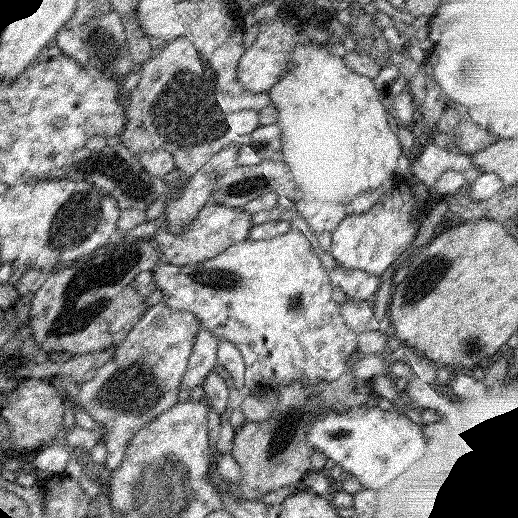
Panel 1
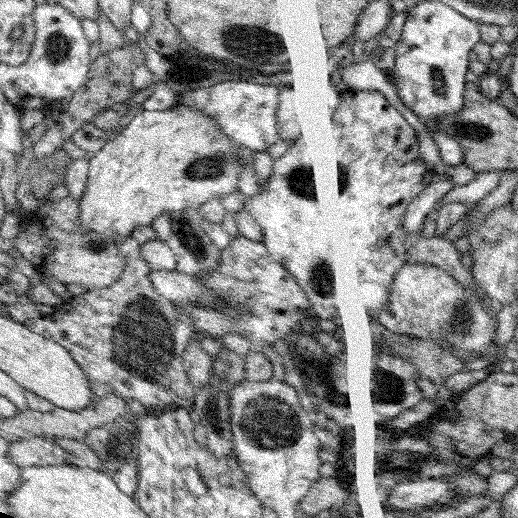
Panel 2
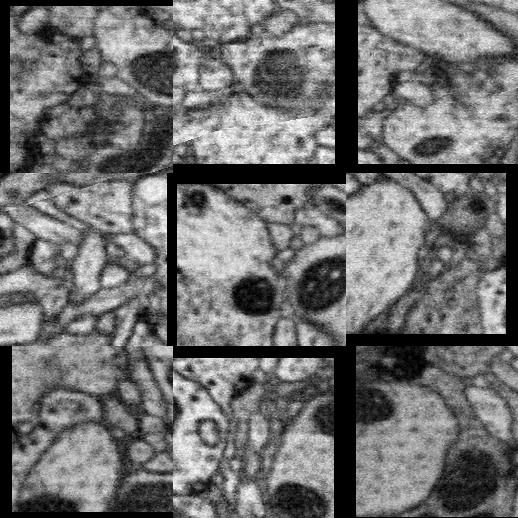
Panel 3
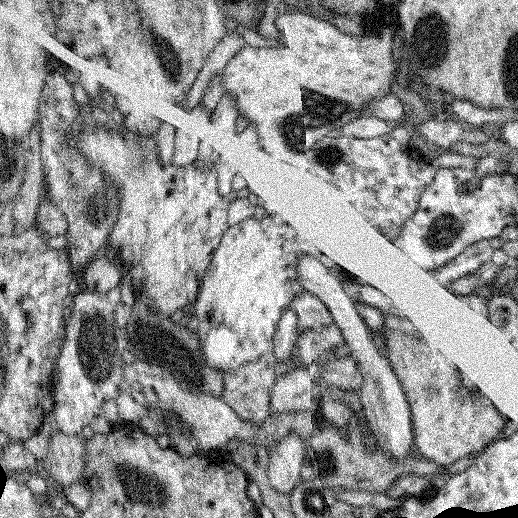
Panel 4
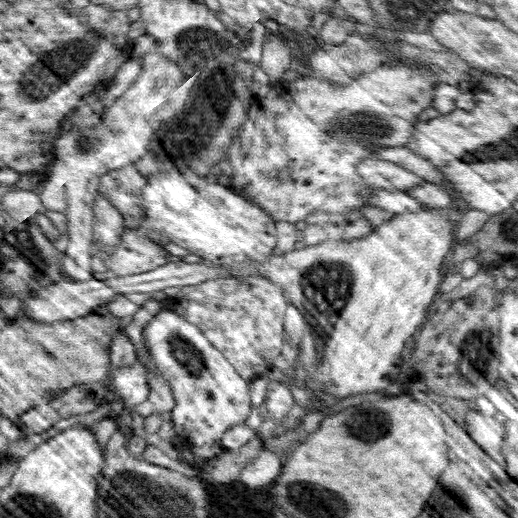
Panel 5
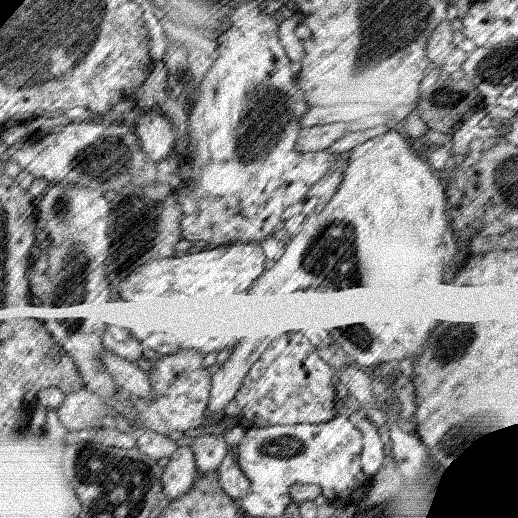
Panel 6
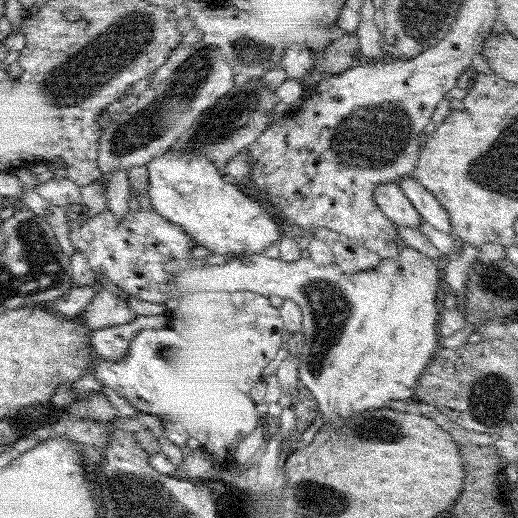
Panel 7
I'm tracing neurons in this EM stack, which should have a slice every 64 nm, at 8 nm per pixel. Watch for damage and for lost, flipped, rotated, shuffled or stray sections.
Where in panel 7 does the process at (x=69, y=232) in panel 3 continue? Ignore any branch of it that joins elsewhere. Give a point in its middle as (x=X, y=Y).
(x=61, y=193)

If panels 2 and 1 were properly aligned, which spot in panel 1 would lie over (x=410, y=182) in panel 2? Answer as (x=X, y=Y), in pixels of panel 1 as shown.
(x=258, y=369)

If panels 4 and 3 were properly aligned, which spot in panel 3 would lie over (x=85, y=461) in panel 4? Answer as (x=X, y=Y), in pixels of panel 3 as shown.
(x=68, y=27)

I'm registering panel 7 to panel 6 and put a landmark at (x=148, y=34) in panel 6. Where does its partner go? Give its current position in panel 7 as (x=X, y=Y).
(x=349, y=7)

